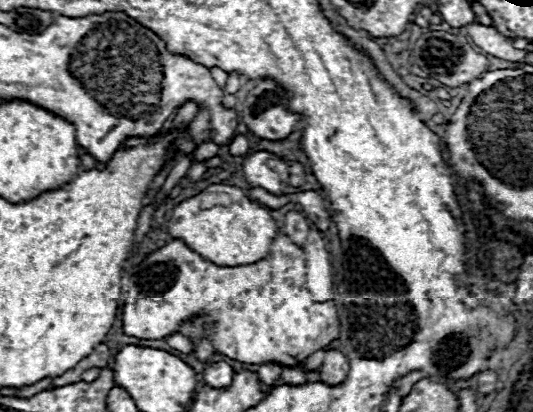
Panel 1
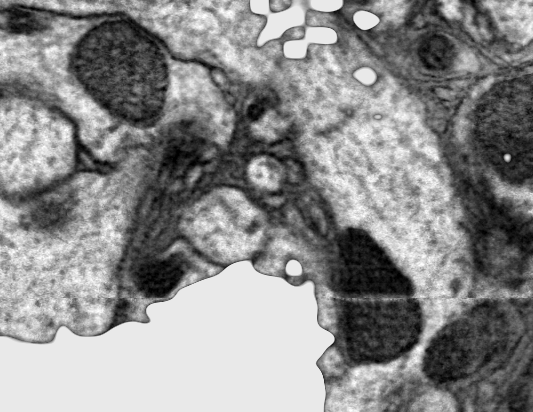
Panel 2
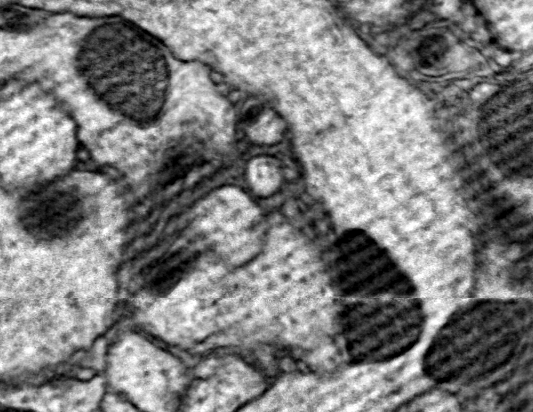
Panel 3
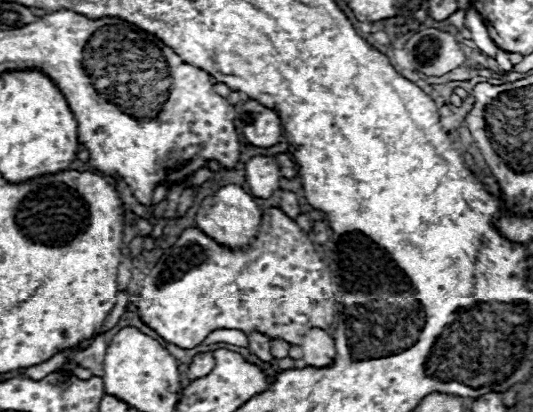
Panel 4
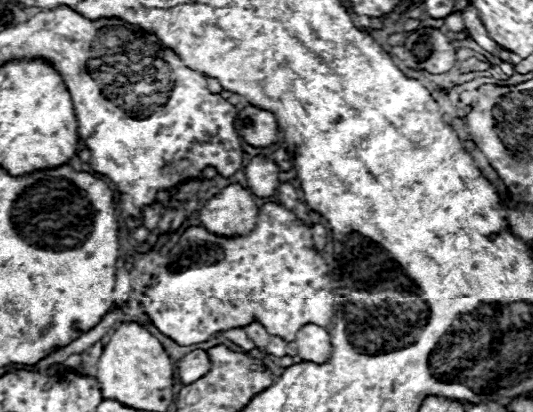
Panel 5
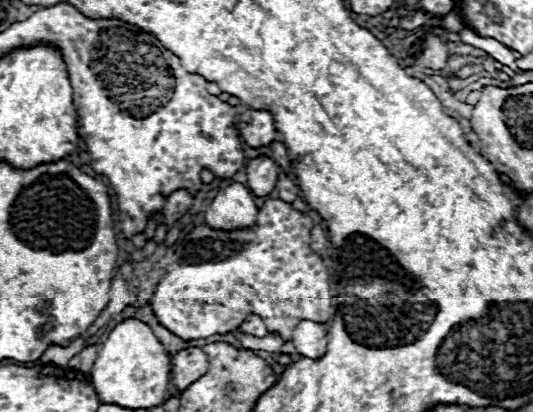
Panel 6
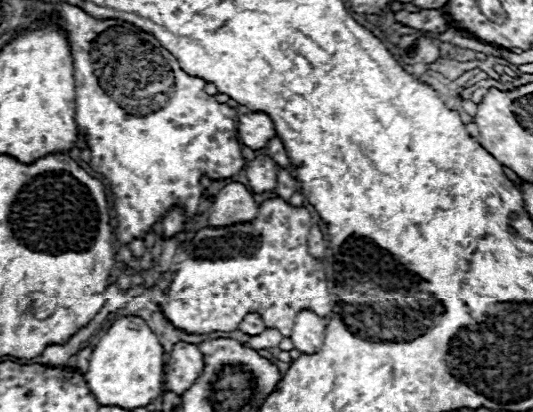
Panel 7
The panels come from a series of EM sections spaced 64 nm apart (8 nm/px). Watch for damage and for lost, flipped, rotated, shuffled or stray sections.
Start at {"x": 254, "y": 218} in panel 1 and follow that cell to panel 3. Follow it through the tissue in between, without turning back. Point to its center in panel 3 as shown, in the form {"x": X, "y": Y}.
{"x": 234, "y": 225}

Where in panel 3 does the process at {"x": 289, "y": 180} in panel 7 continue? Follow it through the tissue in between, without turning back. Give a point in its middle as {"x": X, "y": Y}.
{"x": 291, "y": 210}

